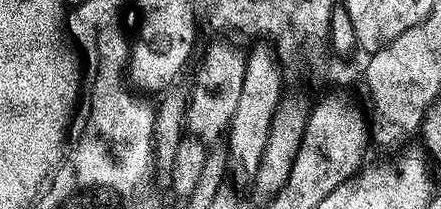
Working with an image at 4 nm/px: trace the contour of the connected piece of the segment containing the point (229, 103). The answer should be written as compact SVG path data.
M215 44L206 50L201 69L193 76L193 89L187 95L183 108L183 124L186 129L189 127L188 135L206 146L228 133L235 106L239 106L239 94L243 90L245 58L244 51L236 52L229 44Z

